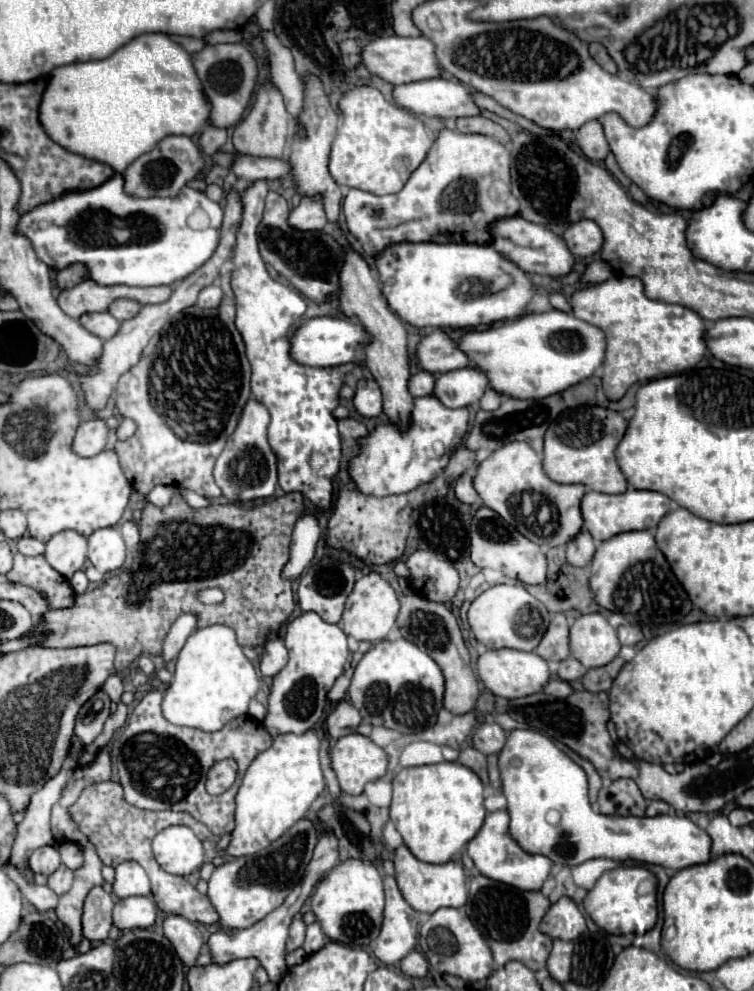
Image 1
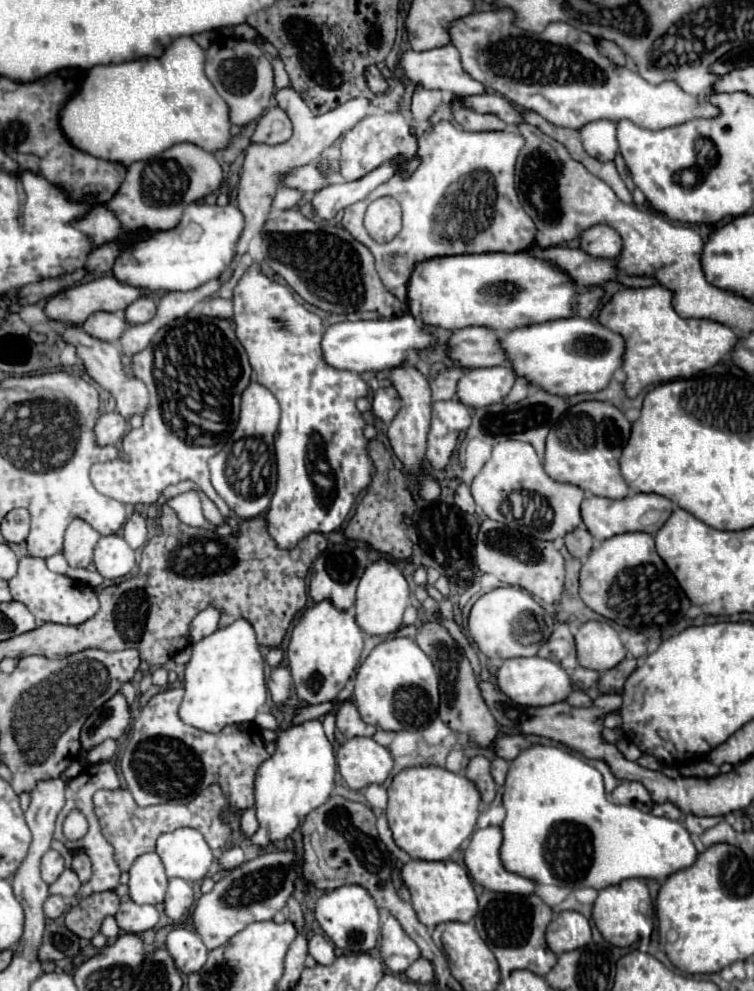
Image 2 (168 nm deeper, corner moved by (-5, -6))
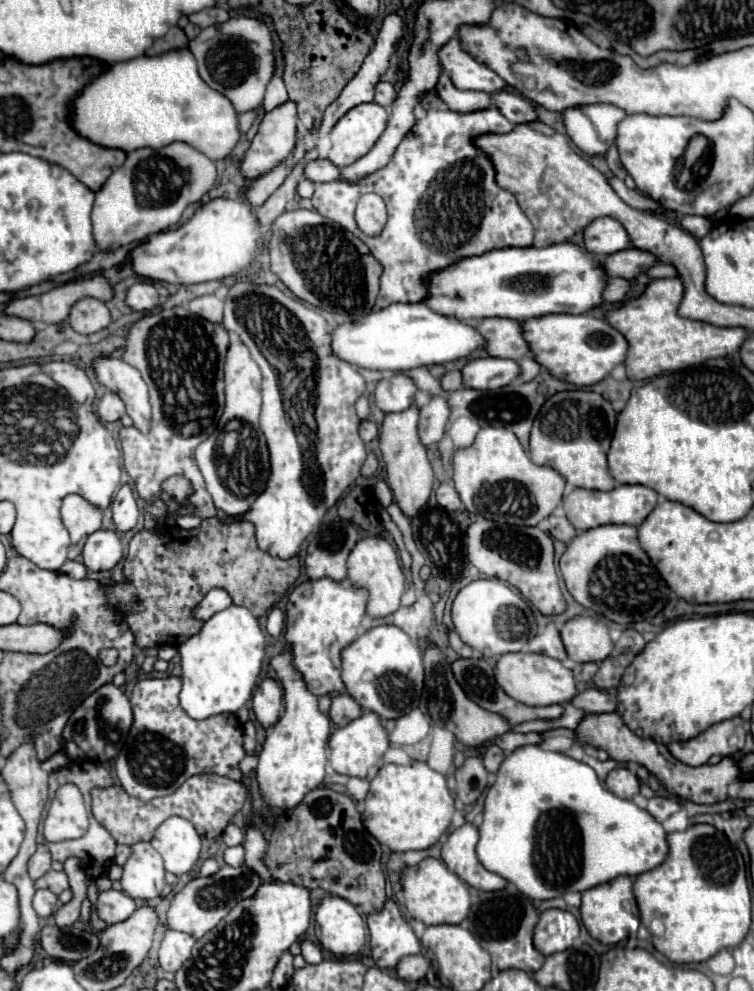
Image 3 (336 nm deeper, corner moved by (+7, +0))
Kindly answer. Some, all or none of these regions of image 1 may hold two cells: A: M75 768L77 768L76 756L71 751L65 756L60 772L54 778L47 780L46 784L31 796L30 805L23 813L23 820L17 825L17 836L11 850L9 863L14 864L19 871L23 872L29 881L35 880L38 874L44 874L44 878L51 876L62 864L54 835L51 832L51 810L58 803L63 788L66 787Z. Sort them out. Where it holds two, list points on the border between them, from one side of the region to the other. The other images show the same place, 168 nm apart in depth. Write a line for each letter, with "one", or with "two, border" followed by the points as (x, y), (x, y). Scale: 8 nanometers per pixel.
A: two, border (55, 845), (48, 844), (37, 847), (28, 857), (26, 866), (34, 877)

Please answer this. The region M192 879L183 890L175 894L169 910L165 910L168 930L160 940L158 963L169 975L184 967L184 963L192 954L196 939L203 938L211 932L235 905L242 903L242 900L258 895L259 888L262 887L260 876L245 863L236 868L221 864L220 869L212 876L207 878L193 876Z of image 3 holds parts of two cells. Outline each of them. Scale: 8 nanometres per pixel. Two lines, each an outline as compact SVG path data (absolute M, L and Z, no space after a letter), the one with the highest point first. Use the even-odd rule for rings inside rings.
M245 863L236 868L221 864L220 869L212 876L207 878L193 876L192 879L183 890L175 894L169 910L165 910L165 915L168 929L186 932L196 939L203 938L211 932L235 905L242 903L242 900L258 895L259 888L262 887L260 876Z
M168 929L165 931L158 949L158 963L163 971L173 975L184 967L187 959L192 954L196 938L186 932Z

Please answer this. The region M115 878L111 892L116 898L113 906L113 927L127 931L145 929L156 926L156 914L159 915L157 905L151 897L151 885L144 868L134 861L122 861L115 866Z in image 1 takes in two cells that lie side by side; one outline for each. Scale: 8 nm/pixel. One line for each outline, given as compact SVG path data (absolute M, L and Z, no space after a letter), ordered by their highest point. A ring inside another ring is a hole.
M122 861L115 866L115 878L112 882L111 892L116 899L124 899L132 896L148 896L151 895L151 885L144 868L134 861Z
M151 895L116 899L113 906L113 927L127 931L156 926L157 905Z

